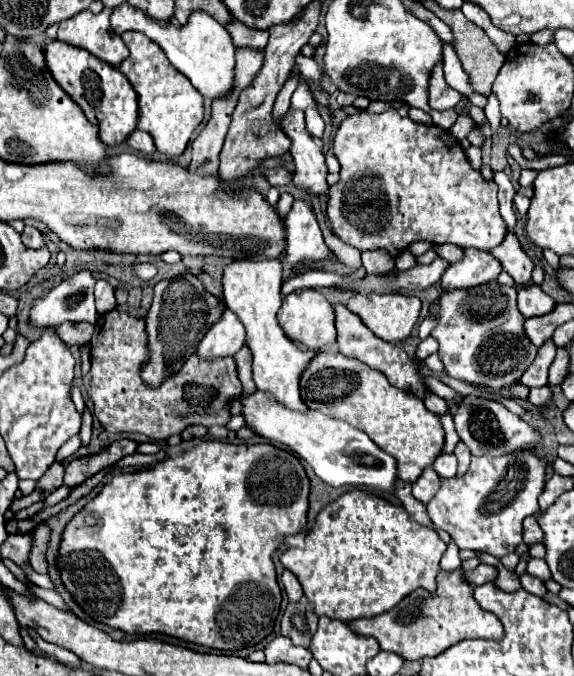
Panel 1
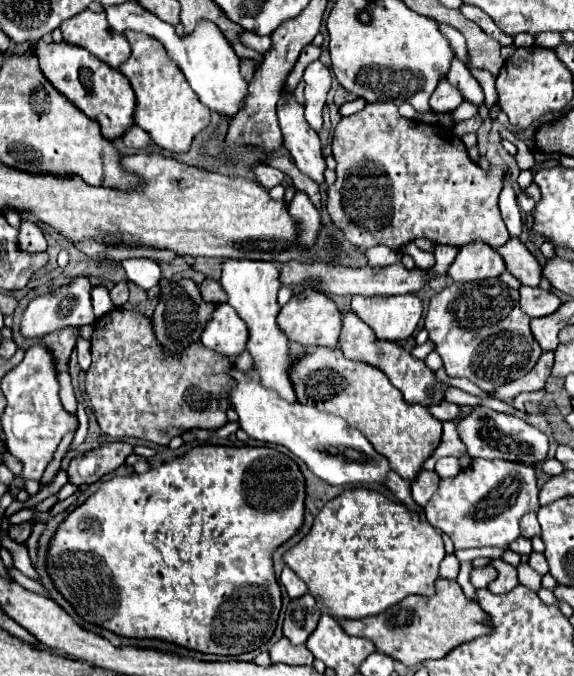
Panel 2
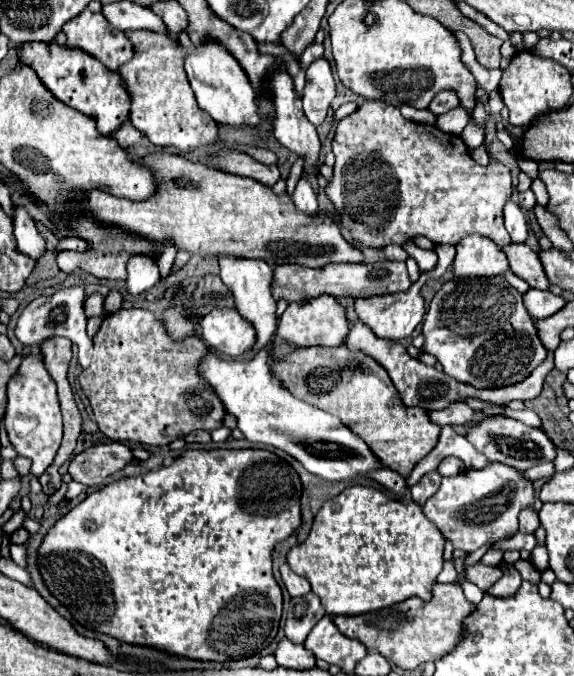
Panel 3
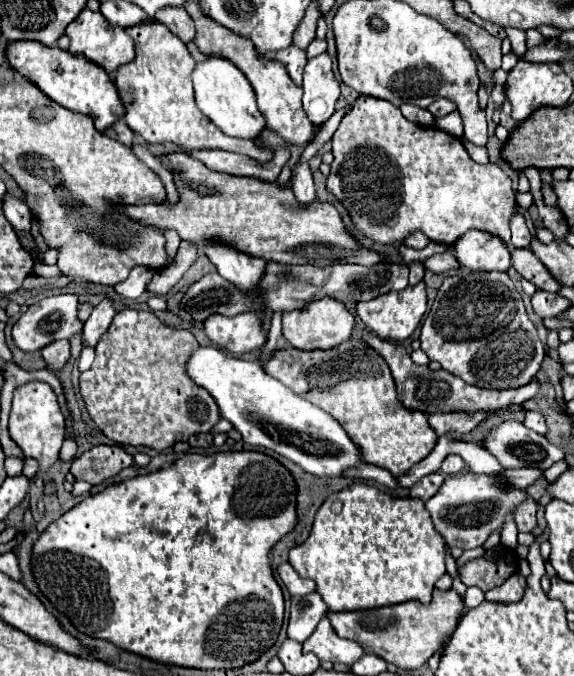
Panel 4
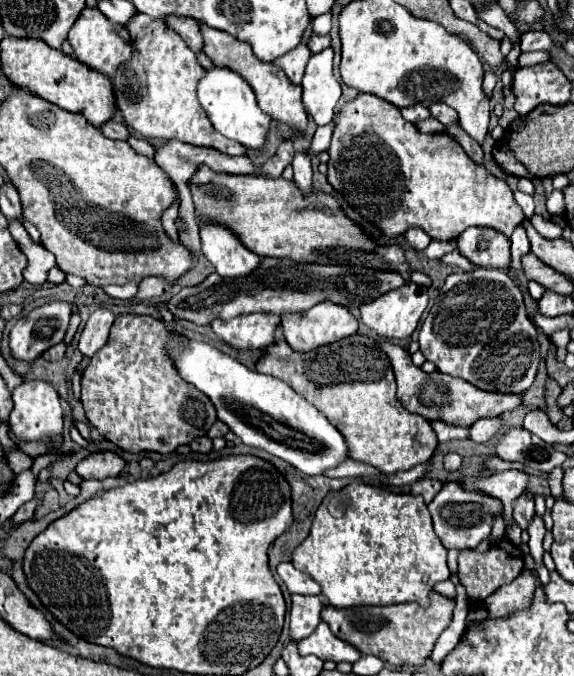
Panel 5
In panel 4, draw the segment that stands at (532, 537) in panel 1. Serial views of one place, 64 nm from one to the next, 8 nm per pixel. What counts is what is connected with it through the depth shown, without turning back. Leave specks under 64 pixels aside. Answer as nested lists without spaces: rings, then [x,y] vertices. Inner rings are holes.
[[[526,496],[524,502],[514,510],[514,520],[518,526],[518,532],[532,532],[536,526],[536,508],[538,504],[534,502],[532,496]]]

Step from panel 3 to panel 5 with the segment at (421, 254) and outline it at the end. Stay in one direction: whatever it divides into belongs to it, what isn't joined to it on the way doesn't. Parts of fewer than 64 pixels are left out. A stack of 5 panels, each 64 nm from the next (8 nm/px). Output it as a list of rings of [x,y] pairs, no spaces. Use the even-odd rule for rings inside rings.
[[[458,249],[450,252],[450,254],[446,254],[446,256],[442,258],[442,262],[444,262],[444,264],[450,264],[450,266],[460,266],[462,270],[474,270],[474,268],[476,268],[476,264],[471,263]]]

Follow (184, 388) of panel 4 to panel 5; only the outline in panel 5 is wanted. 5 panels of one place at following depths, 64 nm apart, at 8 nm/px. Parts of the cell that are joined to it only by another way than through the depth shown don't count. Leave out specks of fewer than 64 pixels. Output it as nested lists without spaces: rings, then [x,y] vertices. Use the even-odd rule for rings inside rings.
[[[118,316],[112,324],[108,342],[92,356],[90,364],[82,370],[82,406],[88,422],[118,448],[138,454],[138,452],[160,452],[170,454],[182,444],[190,444],[194,438],[206,436],[210,426],[216,422],[216,410],[208,396],[204,396],[192,384],[180,380],[178,372],[172,368],[164,352],[164,340],[168,332],[164,322],[154,316]]]

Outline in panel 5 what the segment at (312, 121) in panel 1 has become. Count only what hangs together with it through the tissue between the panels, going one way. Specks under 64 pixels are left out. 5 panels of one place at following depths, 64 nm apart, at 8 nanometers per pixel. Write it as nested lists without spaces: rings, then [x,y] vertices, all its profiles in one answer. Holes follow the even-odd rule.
[[[332,48],[314,54],[306,66],[302,80],[302,100],[310,110],[316,126],[326,126],[334,120],[334,106],[340,98],[340,84],[332,76],[332,58]]]

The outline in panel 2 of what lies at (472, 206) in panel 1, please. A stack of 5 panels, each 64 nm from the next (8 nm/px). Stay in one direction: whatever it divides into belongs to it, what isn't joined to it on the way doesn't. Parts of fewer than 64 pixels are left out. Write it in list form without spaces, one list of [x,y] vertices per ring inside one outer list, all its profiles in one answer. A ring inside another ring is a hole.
[[[372,102],[366,104],[364,110],[360,110],[354,116],[346,116],[338,122],[336,130],[334,130],[334,140],[332,140],[332,152],[334,158],[338,162],[336,166],[336,182],[328,188],[328,212],[332,216],[332,222],[344,232],[344,236],[358,248],[372,248],[378,244],[390,246],[394,250],[400,250],[404,244],[416,240],[416,238],[428,238],[434,244],[452,244],[452,246],[462,246],[468,244],[472,240],[484,240],[486,244],[490,244],[492,248],[500,248],[502,244],[506,244],[510,240],[508,230],[504,228],[504,220],[500,216],[498,210],[498,196],[504,188],[504,180],[506,180],[506,170],[502,166],[490,166],[490,170],[482,170],[478,164],[474,164],[468,156],[468,150],[464,146],[464,142],[460,140],[460,136],[456,136],[452,130],[440,126],[440,124],[424,124],[424,122],[416,122],[416,120],[406,120],[398,114],[398,106],[396,104],[388,104],[388,102]]]

